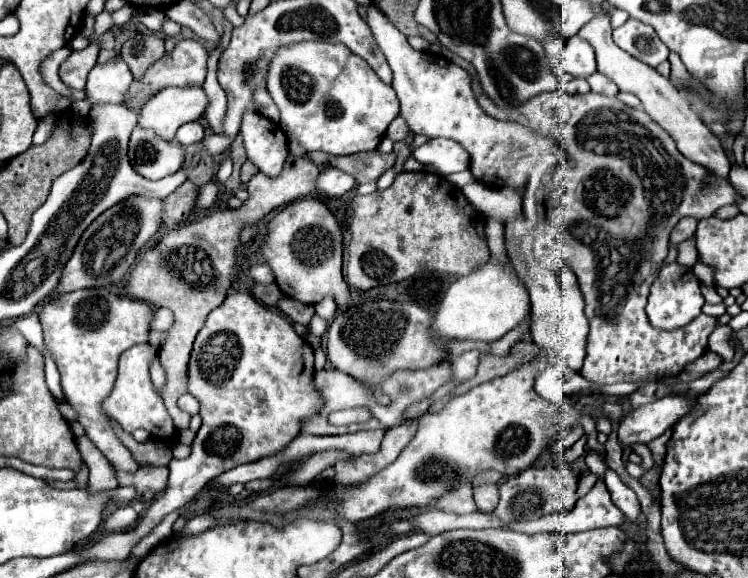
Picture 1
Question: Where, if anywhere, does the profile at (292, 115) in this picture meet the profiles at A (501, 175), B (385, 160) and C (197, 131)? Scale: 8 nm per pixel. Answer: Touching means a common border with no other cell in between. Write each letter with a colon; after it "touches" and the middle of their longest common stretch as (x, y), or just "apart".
A: touches (396, 96)
B: touches (343, 154)
C: apart

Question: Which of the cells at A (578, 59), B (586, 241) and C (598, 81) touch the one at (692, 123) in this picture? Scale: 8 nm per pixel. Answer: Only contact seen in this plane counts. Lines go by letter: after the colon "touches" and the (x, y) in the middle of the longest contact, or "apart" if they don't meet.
A: touches (591, 47)
B: touches (677, 146)
C: touches (610, 78)

